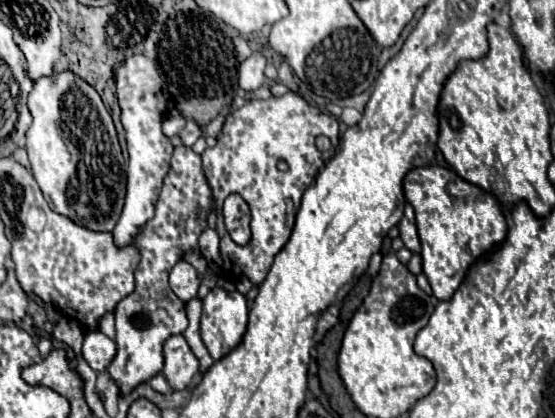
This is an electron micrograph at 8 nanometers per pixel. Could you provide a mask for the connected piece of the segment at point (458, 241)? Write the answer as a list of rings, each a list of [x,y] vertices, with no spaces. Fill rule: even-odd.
[[[439,165],[411,169],[405,177],[403,189],[417,217],[423,273],[427,275],[433,295],[439,301],[449,301],[449,297],[453,297],[453,293],[461,287],[469,265],[485,257],[493,245],[501,245],[501,241],[505,241],[507,223],[501,205],[491,193],[481,191],[479,187],[463,181],[455,171]]]

